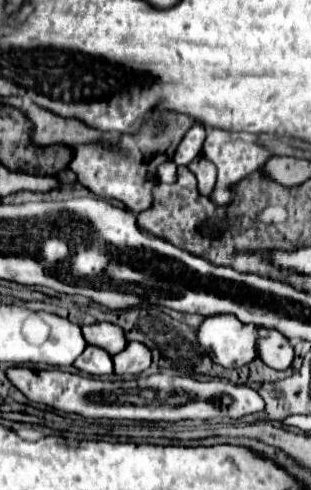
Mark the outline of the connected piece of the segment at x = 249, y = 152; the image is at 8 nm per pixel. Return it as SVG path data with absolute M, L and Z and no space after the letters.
M209 130L209 136L203 144L203 150L201 154L211 160L215 166L217 166L217 184L215 184L215 190L211 194L213 202L217 204L227 204L231 202L231 186L237 184L239 180L247 178L251 172L255 172L267 158L271 158L269 150L265 150L263 146L259 146L257 142L247 142L247 140L241 140L241 138L233 138L233 134L225 132L225 130Z

